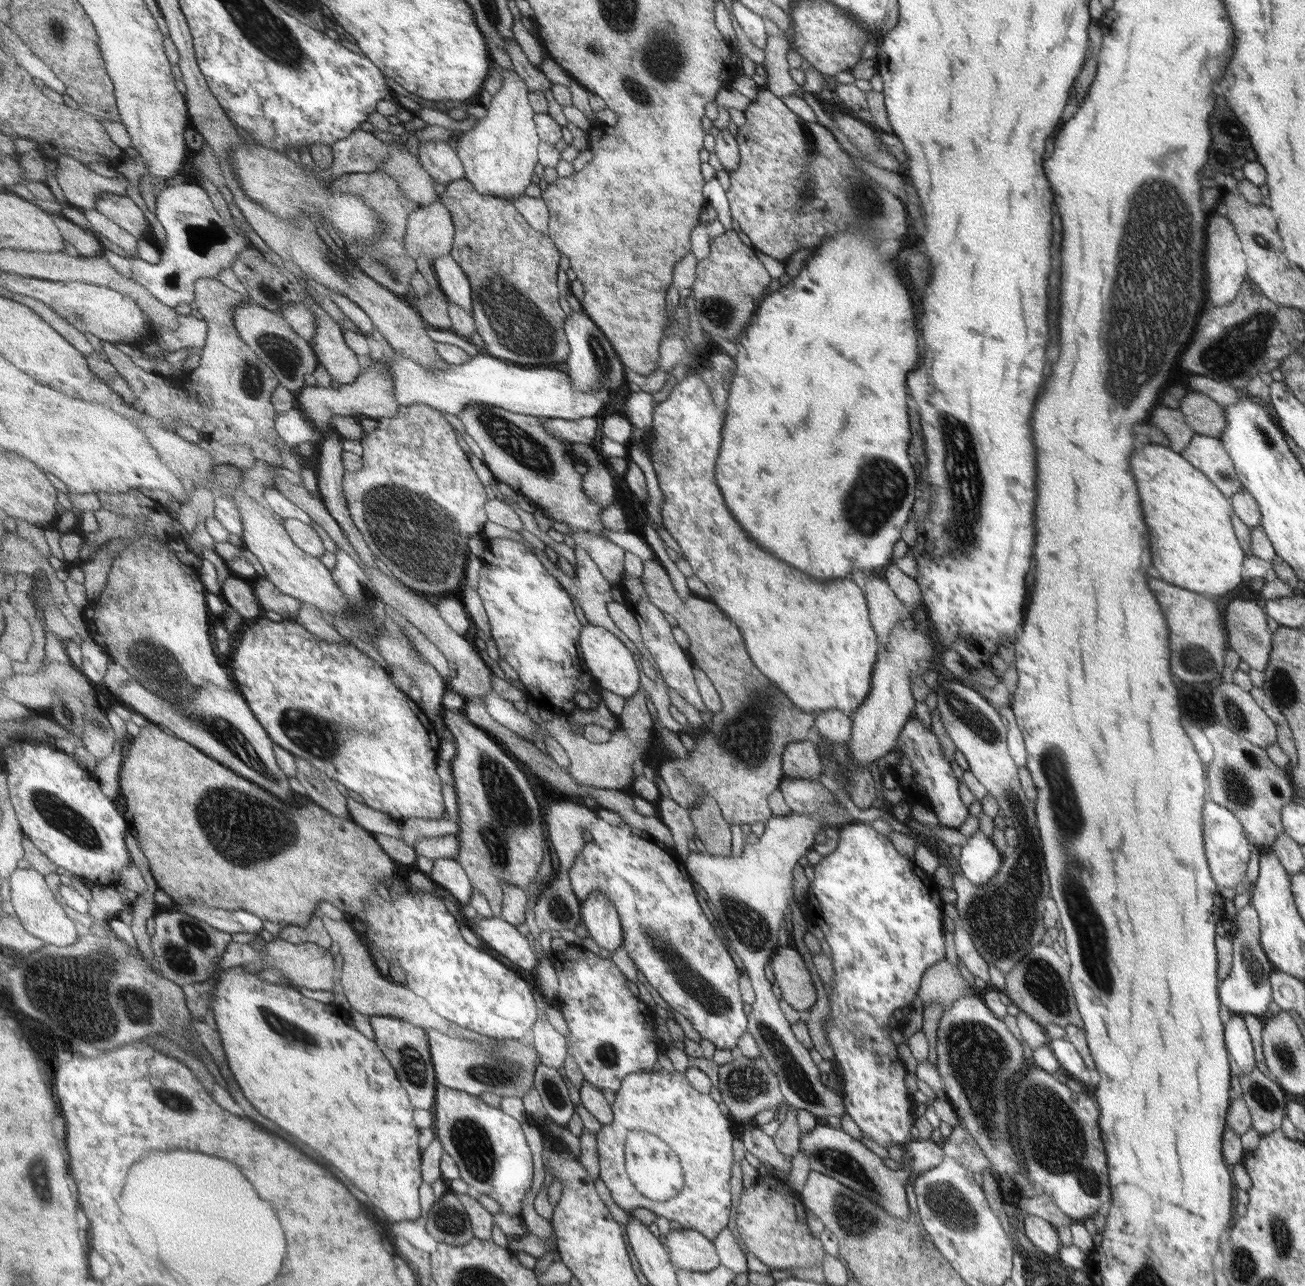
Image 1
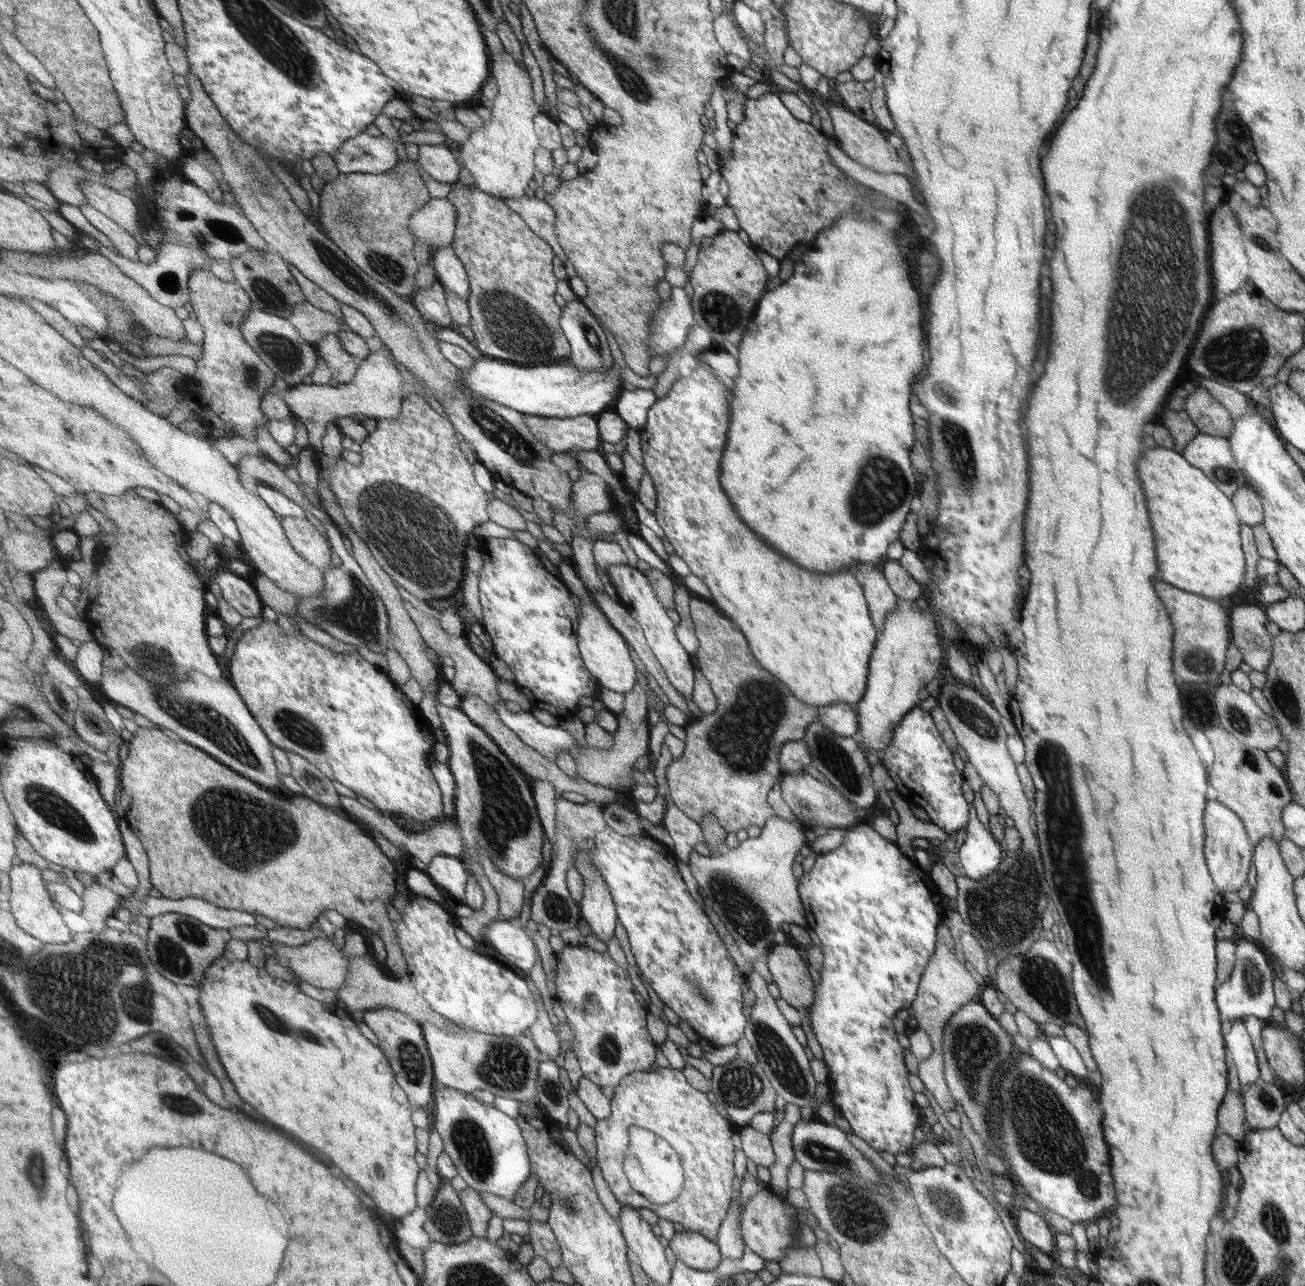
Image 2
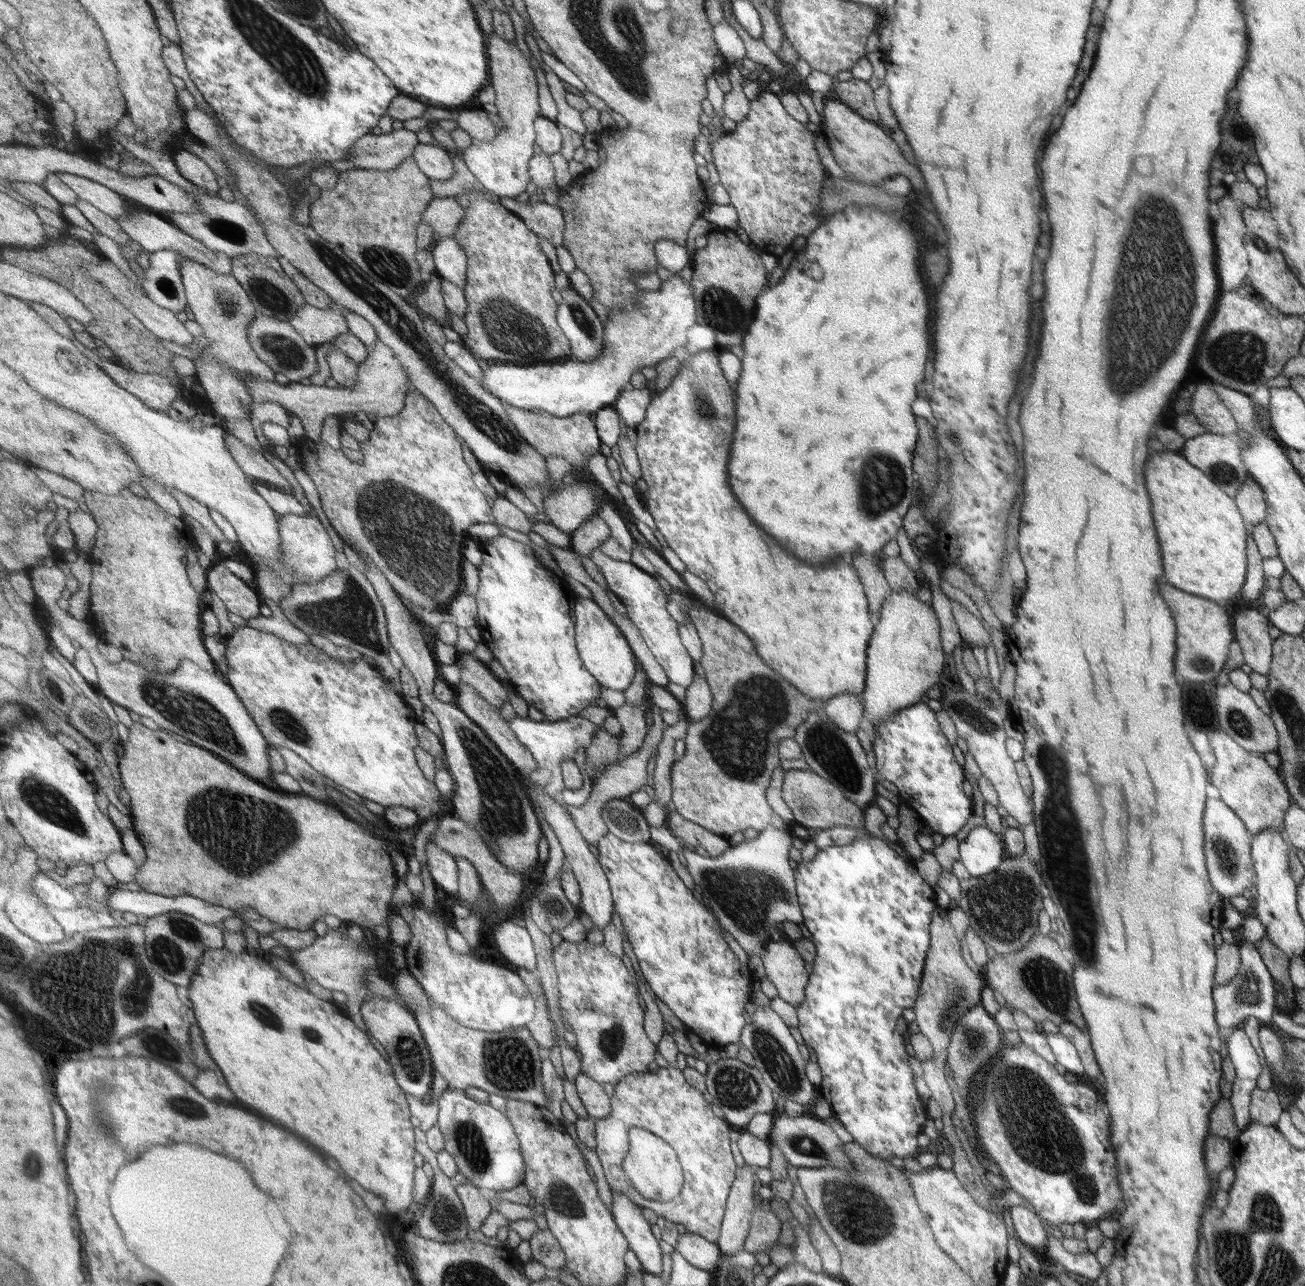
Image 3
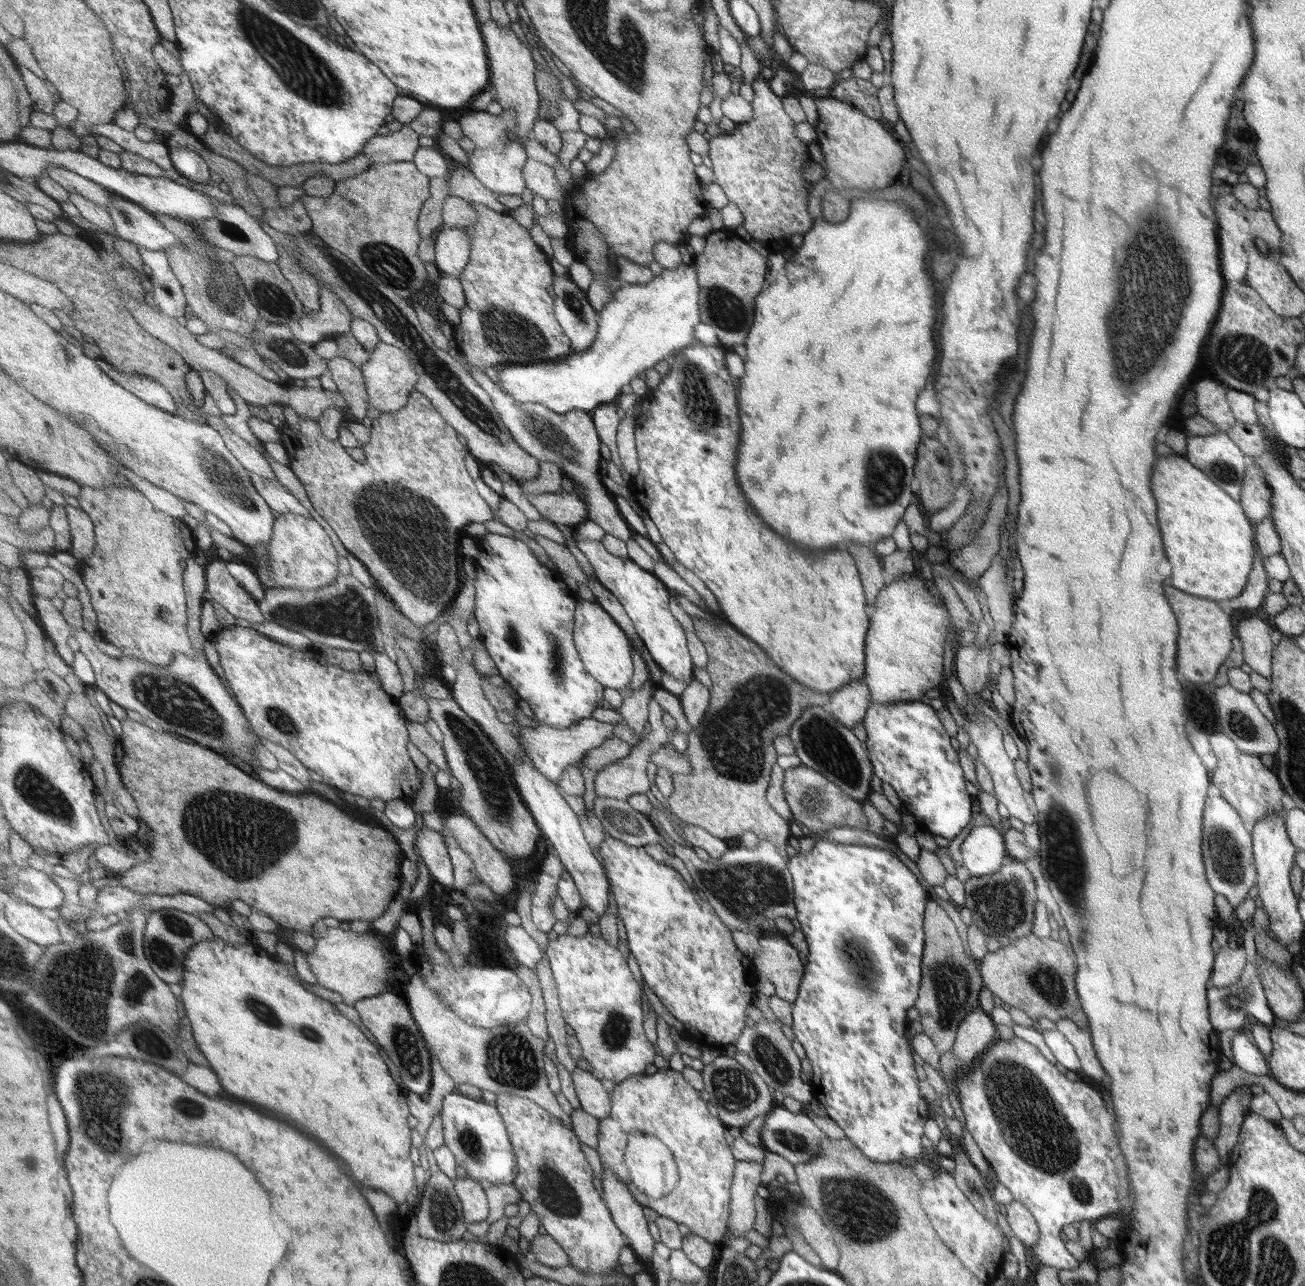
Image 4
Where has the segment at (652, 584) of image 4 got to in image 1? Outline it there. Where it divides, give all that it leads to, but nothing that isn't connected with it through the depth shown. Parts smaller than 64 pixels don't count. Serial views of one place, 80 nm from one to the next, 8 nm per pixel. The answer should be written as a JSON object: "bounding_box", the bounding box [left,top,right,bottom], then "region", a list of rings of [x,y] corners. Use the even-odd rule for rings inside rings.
{"bounding_box":[617,570,708,711],"region":[[[625,570],[622,574],[622,581],[619,582],[617,587],[622,591],[625,600],[627,600],[625,606],[638,617],[643,642],[649,652],[651,652],[655,662],[657,662],[666,684],[673,688],[698,711],[708,710],[703,702],[703,697],[701,696],[694,673],[695,662],[692,660],[689,652],[677,642],[673,632],[674,628],[669,624],[669,620],[665,618],[663,611],[658,606],[655,606],[651,598],[649,598],[642,579],[630,577],[627,574],[628,572]]]}

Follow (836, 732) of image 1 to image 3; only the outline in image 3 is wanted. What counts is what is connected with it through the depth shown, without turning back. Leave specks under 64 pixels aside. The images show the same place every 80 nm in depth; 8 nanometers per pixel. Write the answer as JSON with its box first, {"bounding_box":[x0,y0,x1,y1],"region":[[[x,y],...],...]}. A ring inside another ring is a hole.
{"bounding_box":[821,694,864,733],"region":[[[836,694],[825,700],[821,709],[827,718],[843,732],[855,733],[859,720],[864,716],[864,706],[860,694]]]}

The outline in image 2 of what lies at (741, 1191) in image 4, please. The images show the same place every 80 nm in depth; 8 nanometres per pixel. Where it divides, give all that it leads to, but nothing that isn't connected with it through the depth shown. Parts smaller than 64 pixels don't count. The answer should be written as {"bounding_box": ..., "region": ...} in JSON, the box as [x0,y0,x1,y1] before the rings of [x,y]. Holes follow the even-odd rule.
{"bounding_box":[718,1197,746,1260],"region":[[[737,1197],[732,1200],[730,1212],[727,1213],[726,1220],[723,1221],[718,1240],[723,1258],[739,1260],[745,1252],[746,1242],[743,1236],[743,1202]]]}

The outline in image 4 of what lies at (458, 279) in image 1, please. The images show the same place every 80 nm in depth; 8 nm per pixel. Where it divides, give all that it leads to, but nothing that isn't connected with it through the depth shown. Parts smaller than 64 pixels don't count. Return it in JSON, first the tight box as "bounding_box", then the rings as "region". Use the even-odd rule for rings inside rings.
{"bounding_box":[435,228,472,278],"region":[[[441,228],[435,236],[435,264],[445,274],[461,278],[463,270],[470,264],[472,240],[466,229]]]}

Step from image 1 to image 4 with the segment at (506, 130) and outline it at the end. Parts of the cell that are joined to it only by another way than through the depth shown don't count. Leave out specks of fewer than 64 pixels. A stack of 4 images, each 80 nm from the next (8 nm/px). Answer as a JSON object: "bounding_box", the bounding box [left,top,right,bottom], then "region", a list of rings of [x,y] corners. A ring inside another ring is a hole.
{"bounding_box":[469,18,541,194],"region":[[[492,18],[483,23],[483,36],[486,38],[488,55],[491,59],[492,89],[497,95],[497,100],[501,104],[504,112],[509,112],[509,109],[513,109],[513,112],[517,114],[518,128],[516,128],[515,134],[519,138],[531,138],[533,137],[534,125],[541,113],[540,94],[536,78],[537,67],[536,62],[533,61],[533,52],[523,44],[523,40],[510,27],[499,26],[499,23],[495,22]],[[520,141],[508,142],[504,150],[477,148],[469,155],[471,170],[489,189],[499,194],[517,194],[525,192],[527,152]]]}

